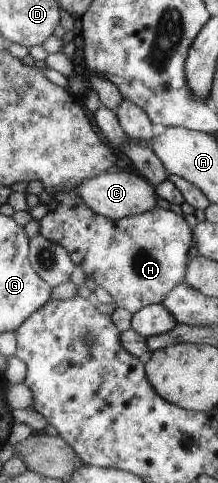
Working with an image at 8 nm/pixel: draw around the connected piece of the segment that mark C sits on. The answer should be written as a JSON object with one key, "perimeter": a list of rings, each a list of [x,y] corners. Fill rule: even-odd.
{"perimeter":[[[133,172],[101,173],[97,177],[83,181],[83,184],[75,191],[80,194],[81,200],[96,213],[115,220],[138,215],[164,205],[158,196],[156,186],[145,177],[141,178]]]}

